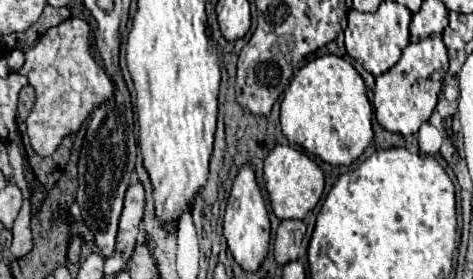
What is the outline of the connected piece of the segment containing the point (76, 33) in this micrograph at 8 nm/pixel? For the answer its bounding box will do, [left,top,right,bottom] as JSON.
[18,18,114,156]

